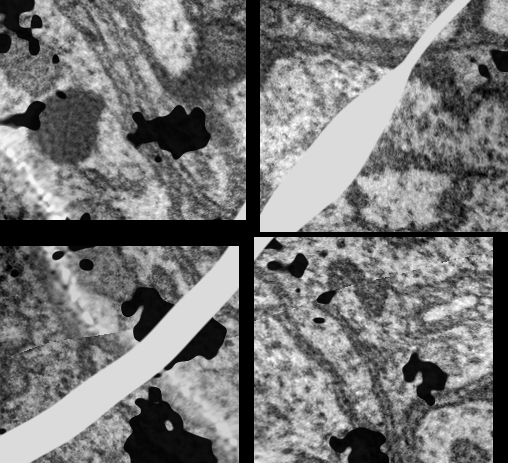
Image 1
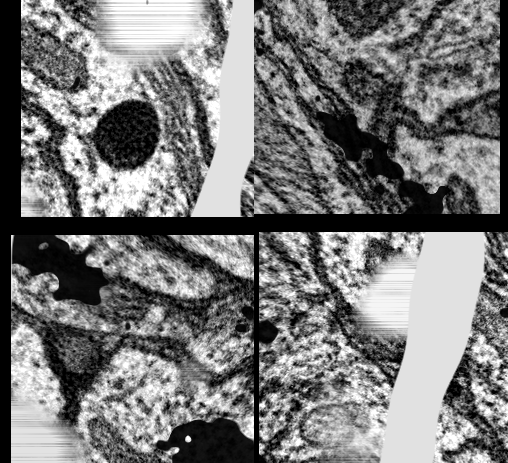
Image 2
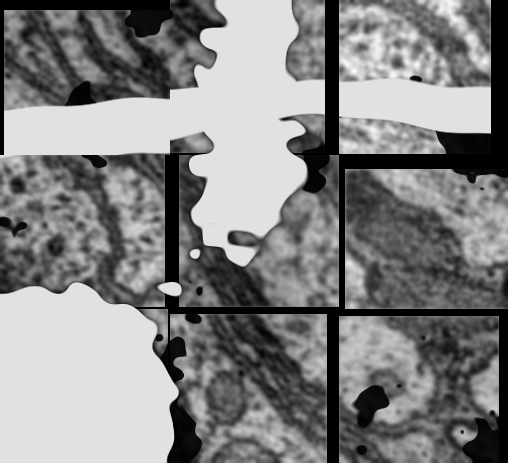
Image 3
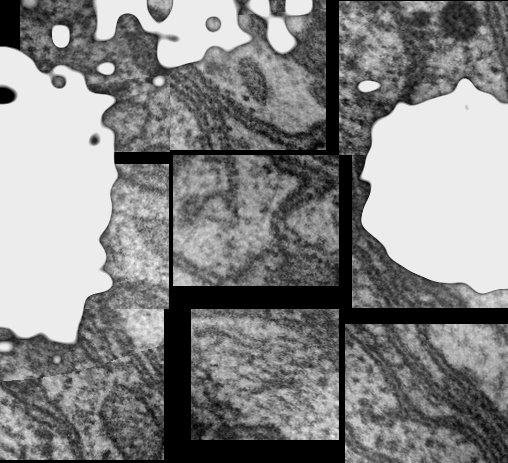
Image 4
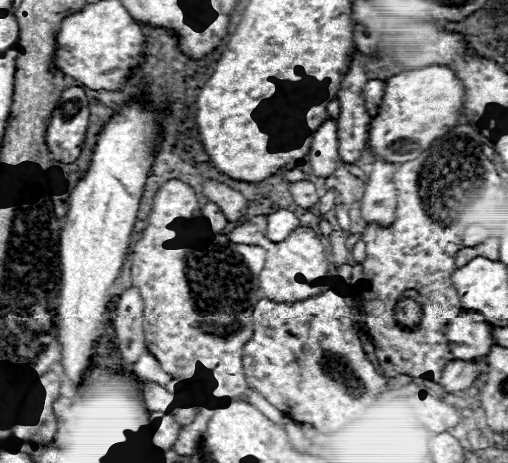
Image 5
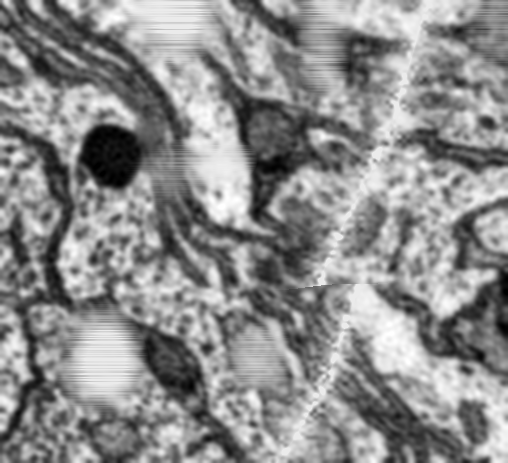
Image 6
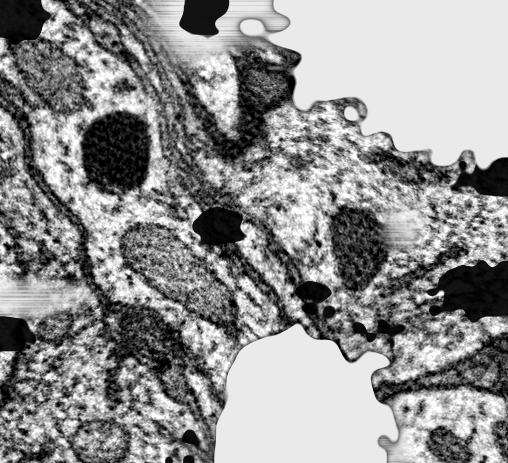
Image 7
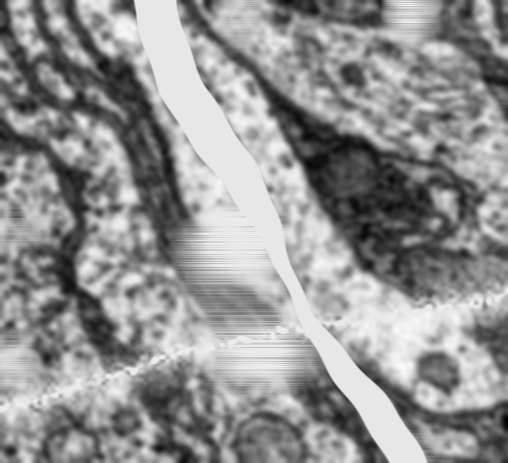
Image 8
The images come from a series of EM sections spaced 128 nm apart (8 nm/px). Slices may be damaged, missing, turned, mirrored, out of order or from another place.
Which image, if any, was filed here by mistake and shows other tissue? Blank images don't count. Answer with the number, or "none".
5

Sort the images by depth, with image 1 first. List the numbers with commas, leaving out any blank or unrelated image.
1, 7, 2, 6, 4, 8, 3

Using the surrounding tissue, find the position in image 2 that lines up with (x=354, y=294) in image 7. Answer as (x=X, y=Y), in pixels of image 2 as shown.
(x=361, y=55)

